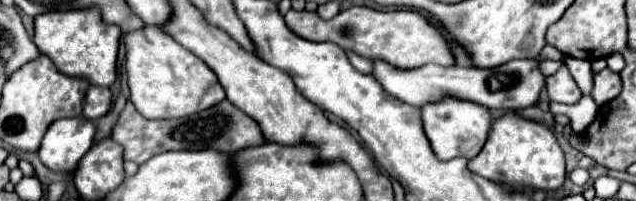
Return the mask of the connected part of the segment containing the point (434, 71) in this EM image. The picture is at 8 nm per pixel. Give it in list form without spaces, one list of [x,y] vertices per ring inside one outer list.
[[[375,60],[373,63],[372,76],[382,84],[382,88],[390,96],[418,108],[422,108],[428,102],[436,102],[436,98],[444,98],[444,96],[472,100],[486,108],[502,108],[502,110],[528,108],[538,100],[546,80],[538,70],[536,60],[510,60],[496,68],[462,68],[462,66],[444,68],[438,64],[426,64],[410,70],[396,68],[384,60]]]

